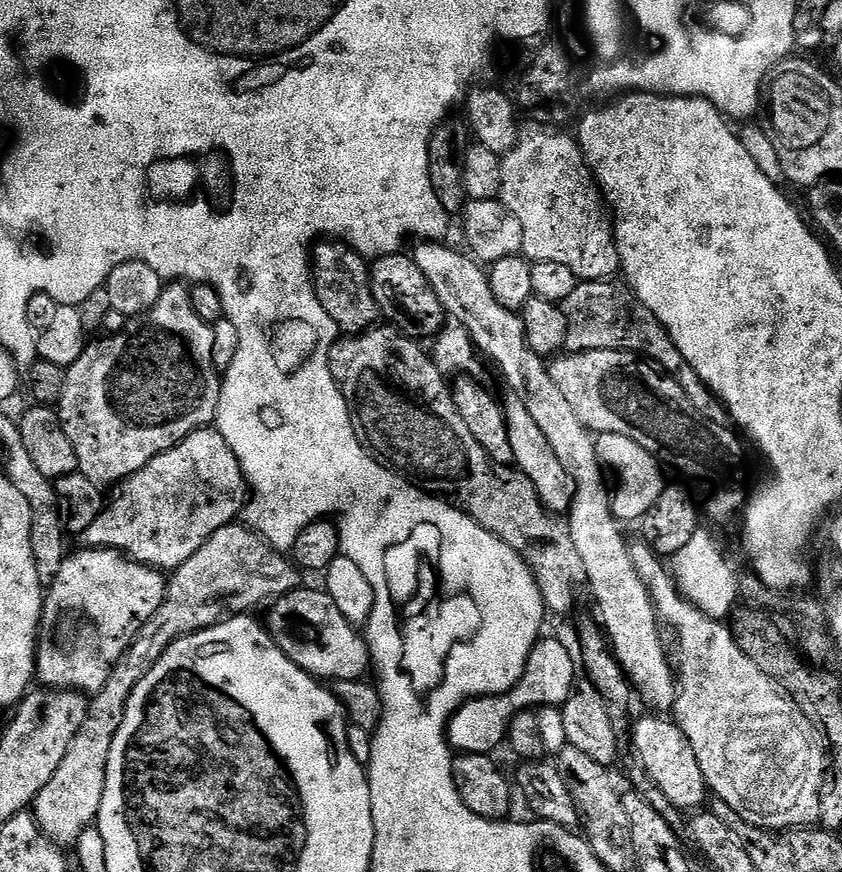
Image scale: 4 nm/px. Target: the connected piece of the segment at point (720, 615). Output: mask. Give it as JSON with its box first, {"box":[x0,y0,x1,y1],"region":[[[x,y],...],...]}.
{"box":[670,530,740,621],"region":[[[697,530],[694,538],[682,546],[676,555],[671,557],[670,571],[680,595],[690,601],[698,610],[702,610],[710,618],[723,621],[729,612],[737,605],[736,595],[740,588],[736,585],[736,576],[728,565],[722,549],[716,545],[716,540],[705,530]]]}

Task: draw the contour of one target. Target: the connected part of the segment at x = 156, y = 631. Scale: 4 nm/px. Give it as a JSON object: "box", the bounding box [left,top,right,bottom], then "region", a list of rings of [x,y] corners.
{"box":[34,522,302,846],"region":[[[231,522],[221,524],[218,530],[209,534],[208,539],[196,553],[190,558],[186,558],[186,562],[182,562],[182,566],[175,568],[167,581],[162,606],[139,629],[138,640],[140,636],[141,644],[133,643],[129,647],[123,660],[111,669],[107,684],[95,693],[88,709],[88,716],[79,725],[76,737],[70,742],[58,770],[54,770],[50,782],[46,782],[46,786],[37,793],[34,799],[36,825],[44,831],[45,836],[53,844],[57,846],[75,845],[76,841],[80,839],[80,835],[100,813],[108,755],[116,727],[120,725],[120,719],[124,717],[124,706],[128,703],[132,687],[143,678],[148,667],[156,661],[158,653],[167,648],[173,640],[178,640],[180,637],[188,635],[189,632],[200,632],[203,628],[208,628],[211,624],[218,624],[233,614],[247,613],[255,604],[260,604],[263,600],[271,602],[277,596],[284,596],[287,592],[293,592],[294,589],[301,587],[302,580],[299,576],[301,573],[294,567],[293,561],[273,548],[263,536],[253,532],[243,523],[240,524],[231,524]]]}

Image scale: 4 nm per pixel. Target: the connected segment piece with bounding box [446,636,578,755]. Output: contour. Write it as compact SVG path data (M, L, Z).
M541 637L532 647L522 678L515 684L511 691L502 695L476 697L472 700L465 701L453 712L451 719L448 720L448 727L446 729L446 738L449 745L455 751L464 754L478 753L485 755L491 753L493 751L492 748L496 747L499 743L503 743L507 735L508 723L511 717L516 715L517 711L541 707L559 707L562 698L570 696L575 687L576 681L574 682L574 676L576 672L578 674L573 651L571 654L560 641L554 638Z

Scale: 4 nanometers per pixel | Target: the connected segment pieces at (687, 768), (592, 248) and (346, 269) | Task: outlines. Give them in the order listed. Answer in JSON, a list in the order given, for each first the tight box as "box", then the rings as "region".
[{"box":[630,716,704,810],"region":[[[644,716],[637,724],[635,721],[630,728],[632,748],[640,759],[639,767],[644,775],[662,790],[662,794],[666,794],[673,808],[696,810],[703,805],[700,803],[704,800],[703,794],[700,793],[702,777],[699,773],[698,758],[679,724],[668,720],[663,720],[660,716]]]},{"box":[499,122,621,282],"region":[[[532,122],[528,129],[519,133],[516,145],[510,151],[503,153],[500,162],[500,194],[499,199],[507,208],[510,215],[521,224],[521,246],[522,252],[529,261],[535,262],[558,262],[560,266],[566,266],[566,270],[570,270],[576,275],[577,281],[587,282],[589,280],[607,281],[609,278],[621,271],[620,255],[616,250],[616,241],[614,239],[614,228],[610,223],[609,217],[606,215],[606,204],[602,199],[602,193],[597,185],[596,177],[592,174],[592,169],[584,161],[584,155],[580,149],[577,137],[575,135],[567,136],[564,132],[555,132],[552,126],[545,126],[540,122]]]},{"box":[310,242,374,334],"region":[[[343,242],[317,243],[310,252],[310,279],[314,285],[314,298],[324,307],[333,325],[341,328],[341,333],[352,334],[373,327],[372,308],[364,304],[364,300],[374,296],[370,268],[359,252]]]}]

